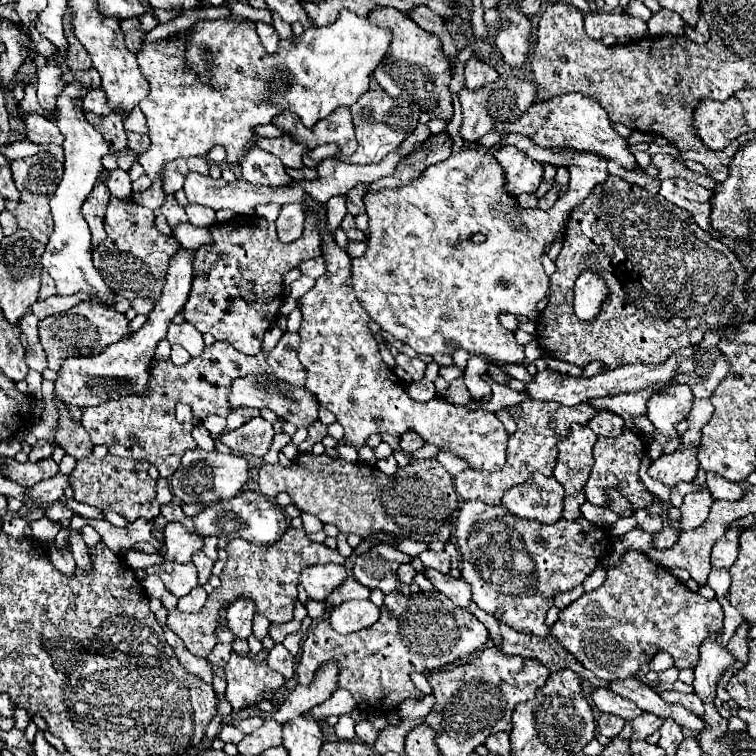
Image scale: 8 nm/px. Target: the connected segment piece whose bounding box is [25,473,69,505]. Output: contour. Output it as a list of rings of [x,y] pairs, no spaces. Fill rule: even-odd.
[[[59,473],[59,475],[51,477],[51,479],[47,479],[47,481],[41,481],[41,483],[33,485],[33,487],[27,487],[25,495],[27,495],[27,499],[31,499],[31,501],[35,501],[39,505],[49,505],[49,503],[57,501],[63,495],[65,487],[69,487],[67,475]]]

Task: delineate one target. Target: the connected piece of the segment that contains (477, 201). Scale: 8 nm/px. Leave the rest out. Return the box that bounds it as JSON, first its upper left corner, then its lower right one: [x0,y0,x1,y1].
[351,149,609,365]

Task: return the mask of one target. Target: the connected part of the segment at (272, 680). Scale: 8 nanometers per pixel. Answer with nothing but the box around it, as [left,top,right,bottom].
[225,655,285,709]

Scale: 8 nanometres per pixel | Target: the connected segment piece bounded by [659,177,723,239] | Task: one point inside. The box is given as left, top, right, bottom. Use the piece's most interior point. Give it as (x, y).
(697, 200)

